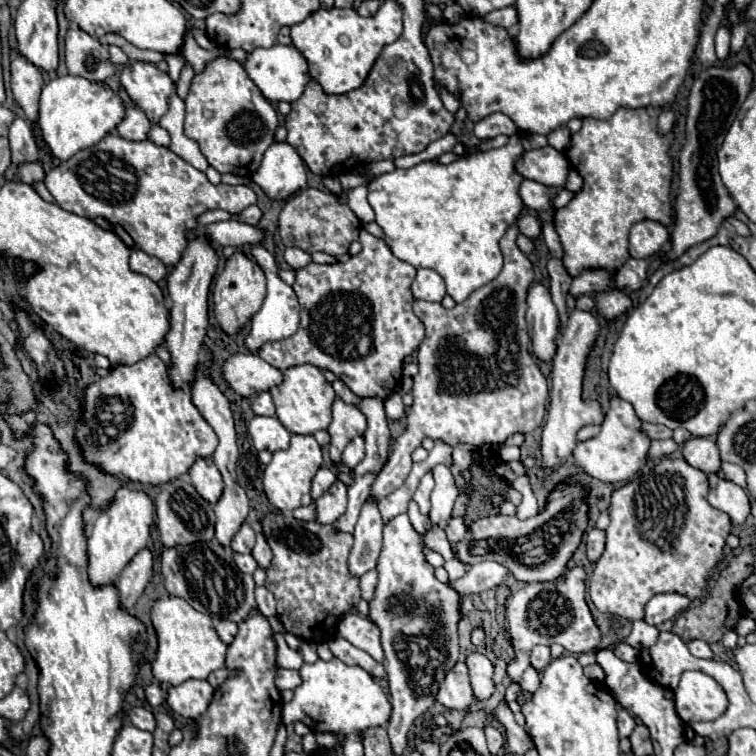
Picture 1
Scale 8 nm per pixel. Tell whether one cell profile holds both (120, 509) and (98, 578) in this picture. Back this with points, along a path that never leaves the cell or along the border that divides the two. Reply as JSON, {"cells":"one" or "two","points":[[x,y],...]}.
{"cells":"one","points":[[116,551]]}

